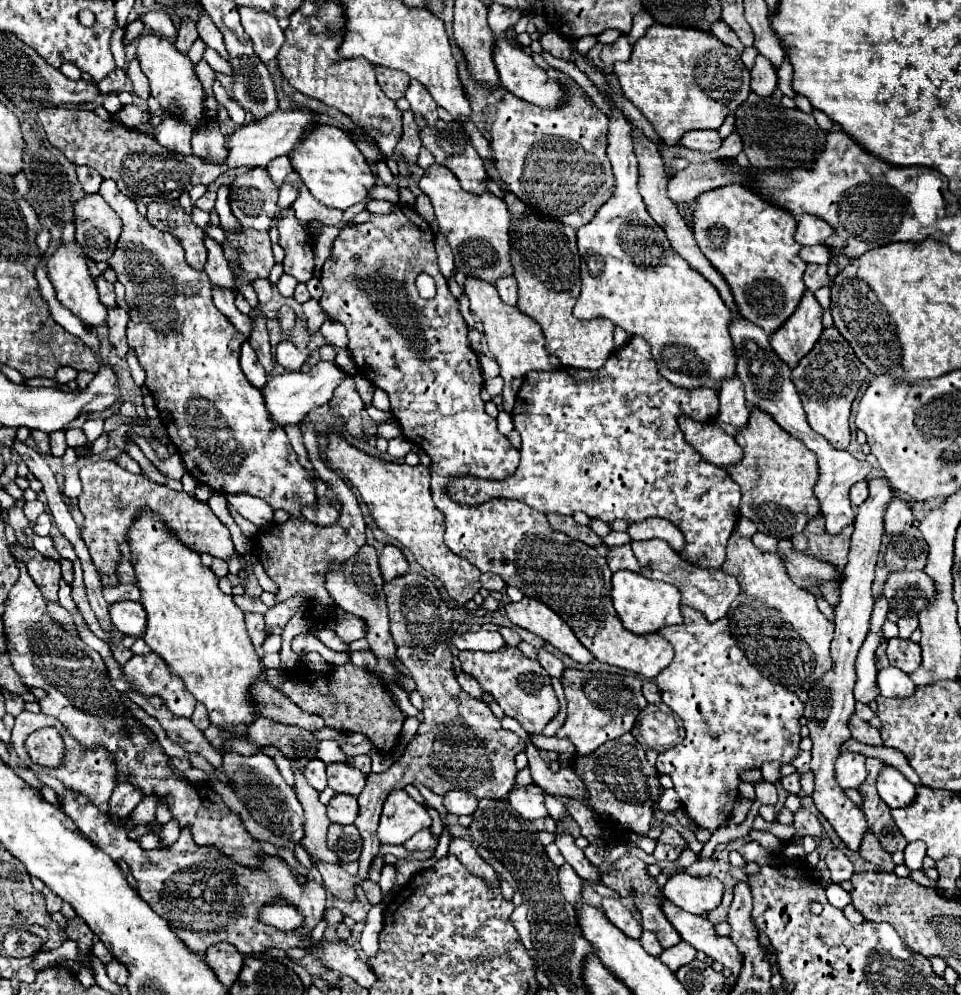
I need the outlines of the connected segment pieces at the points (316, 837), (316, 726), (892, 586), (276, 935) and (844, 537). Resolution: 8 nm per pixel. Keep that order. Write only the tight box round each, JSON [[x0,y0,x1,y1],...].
[[292,761,338,867],[252,681,324,733],[884,571,936,617],[62,791,326,957],[792,515,852,567]]

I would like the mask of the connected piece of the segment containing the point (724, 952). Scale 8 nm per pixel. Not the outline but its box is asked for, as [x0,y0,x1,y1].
[660,899,742,977]

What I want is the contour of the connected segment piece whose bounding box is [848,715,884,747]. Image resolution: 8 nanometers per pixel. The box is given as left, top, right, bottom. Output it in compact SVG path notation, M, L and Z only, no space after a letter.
M852 715L852 721L848 723L848 727L852 731L852 739L856 739L860 743L868 743L872 747L882 747L884 745L878 729L868 725L866 721L862 721L858 715Z

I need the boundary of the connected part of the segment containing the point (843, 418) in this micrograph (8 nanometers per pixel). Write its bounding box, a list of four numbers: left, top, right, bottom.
[792,325,870,449]

